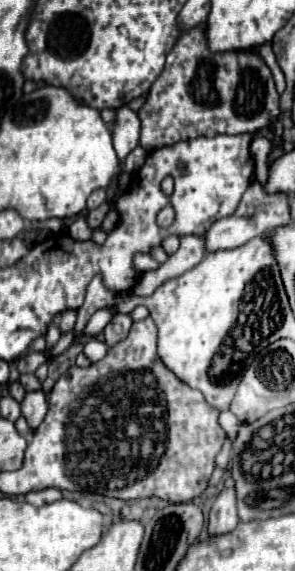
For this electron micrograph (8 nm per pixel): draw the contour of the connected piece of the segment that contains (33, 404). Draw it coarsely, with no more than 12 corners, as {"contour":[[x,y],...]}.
{"contour":[[42,391],[26,393],[22,415],[30,429],[44,421],[48,403]]}

